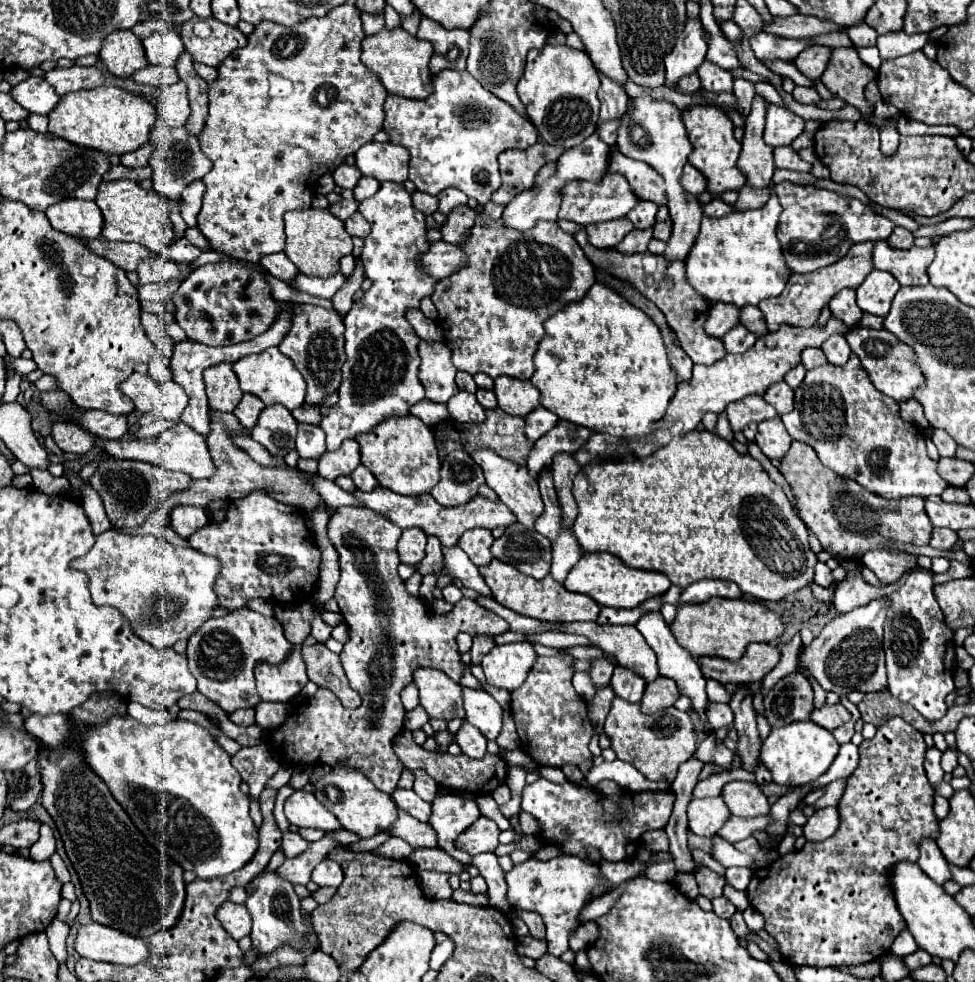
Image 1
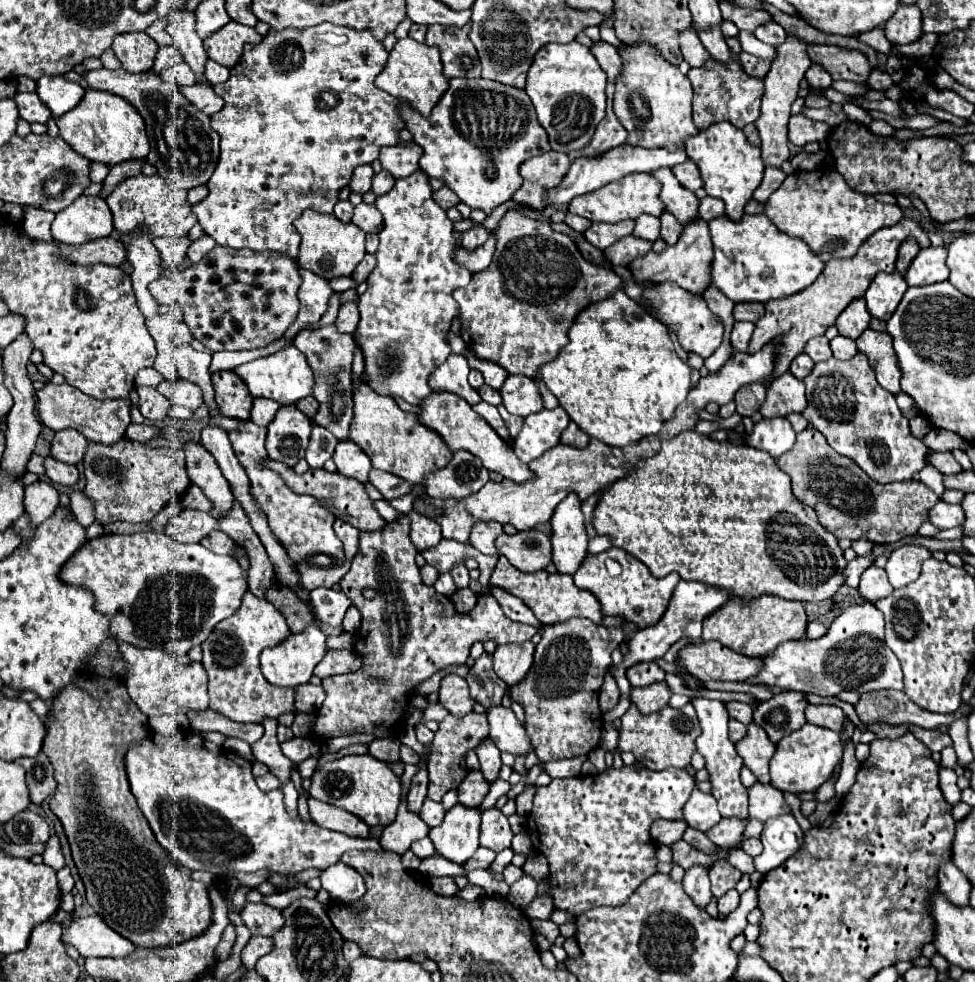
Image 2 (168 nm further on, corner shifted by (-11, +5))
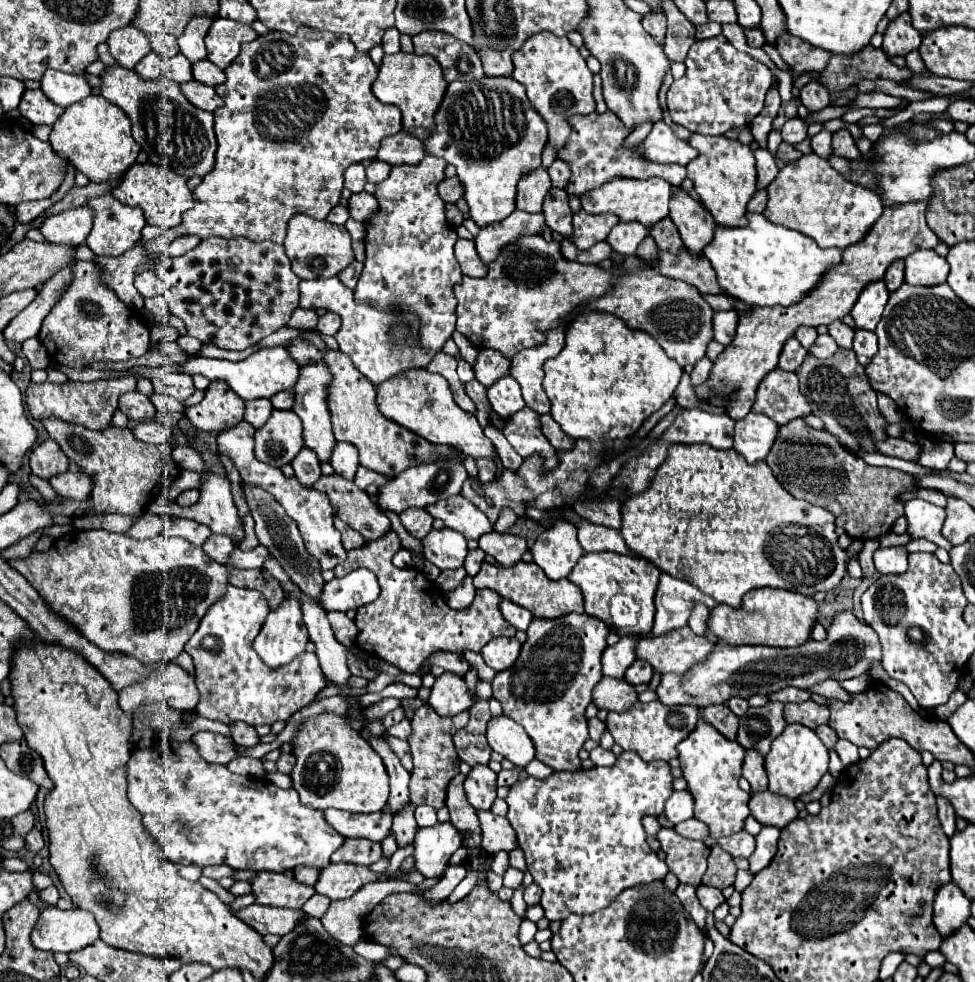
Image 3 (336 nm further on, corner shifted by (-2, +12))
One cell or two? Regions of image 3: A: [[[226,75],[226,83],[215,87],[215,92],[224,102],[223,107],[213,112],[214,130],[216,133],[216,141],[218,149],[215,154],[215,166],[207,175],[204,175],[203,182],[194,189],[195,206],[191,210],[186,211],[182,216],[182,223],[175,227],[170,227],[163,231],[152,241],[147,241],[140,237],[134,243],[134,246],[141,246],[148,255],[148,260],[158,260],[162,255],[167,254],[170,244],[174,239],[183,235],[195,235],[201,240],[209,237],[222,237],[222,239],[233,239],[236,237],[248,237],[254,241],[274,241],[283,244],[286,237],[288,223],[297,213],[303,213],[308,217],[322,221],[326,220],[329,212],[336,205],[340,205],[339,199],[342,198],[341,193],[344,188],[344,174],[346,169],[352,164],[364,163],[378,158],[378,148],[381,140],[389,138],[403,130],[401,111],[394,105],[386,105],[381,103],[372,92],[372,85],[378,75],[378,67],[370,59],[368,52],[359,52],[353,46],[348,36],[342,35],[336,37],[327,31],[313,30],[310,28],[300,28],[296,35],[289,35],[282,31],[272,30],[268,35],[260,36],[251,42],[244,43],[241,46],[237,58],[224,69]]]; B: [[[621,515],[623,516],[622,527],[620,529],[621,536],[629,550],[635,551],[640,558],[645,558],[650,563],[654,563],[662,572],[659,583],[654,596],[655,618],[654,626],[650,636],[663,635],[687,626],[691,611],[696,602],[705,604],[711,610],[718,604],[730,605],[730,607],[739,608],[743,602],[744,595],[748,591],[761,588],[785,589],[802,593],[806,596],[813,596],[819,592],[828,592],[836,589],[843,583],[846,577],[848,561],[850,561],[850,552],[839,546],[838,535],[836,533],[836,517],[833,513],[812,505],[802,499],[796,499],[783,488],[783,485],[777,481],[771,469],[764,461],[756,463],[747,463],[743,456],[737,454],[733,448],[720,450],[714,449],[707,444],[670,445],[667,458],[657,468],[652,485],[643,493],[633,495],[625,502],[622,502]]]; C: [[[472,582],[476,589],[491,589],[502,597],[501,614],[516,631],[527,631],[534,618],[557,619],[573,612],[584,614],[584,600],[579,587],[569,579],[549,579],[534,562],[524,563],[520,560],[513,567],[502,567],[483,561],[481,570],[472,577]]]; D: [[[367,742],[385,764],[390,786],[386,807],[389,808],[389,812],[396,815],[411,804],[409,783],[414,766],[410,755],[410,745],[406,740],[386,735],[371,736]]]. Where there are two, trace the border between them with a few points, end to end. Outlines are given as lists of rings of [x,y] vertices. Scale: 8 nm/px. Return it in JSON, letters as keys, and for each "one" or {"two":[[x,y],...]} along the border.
{"A":"one","B":{"two":[[662,572],[682,578],[686,582],[693,584],[702,593],[710,596],[718,603]]},"C":{"two":[[502,599],[504,598],[523,606],[534,617]]},"D":{"two":[[387,736],[386,741],[390,748],[409,774]]}}

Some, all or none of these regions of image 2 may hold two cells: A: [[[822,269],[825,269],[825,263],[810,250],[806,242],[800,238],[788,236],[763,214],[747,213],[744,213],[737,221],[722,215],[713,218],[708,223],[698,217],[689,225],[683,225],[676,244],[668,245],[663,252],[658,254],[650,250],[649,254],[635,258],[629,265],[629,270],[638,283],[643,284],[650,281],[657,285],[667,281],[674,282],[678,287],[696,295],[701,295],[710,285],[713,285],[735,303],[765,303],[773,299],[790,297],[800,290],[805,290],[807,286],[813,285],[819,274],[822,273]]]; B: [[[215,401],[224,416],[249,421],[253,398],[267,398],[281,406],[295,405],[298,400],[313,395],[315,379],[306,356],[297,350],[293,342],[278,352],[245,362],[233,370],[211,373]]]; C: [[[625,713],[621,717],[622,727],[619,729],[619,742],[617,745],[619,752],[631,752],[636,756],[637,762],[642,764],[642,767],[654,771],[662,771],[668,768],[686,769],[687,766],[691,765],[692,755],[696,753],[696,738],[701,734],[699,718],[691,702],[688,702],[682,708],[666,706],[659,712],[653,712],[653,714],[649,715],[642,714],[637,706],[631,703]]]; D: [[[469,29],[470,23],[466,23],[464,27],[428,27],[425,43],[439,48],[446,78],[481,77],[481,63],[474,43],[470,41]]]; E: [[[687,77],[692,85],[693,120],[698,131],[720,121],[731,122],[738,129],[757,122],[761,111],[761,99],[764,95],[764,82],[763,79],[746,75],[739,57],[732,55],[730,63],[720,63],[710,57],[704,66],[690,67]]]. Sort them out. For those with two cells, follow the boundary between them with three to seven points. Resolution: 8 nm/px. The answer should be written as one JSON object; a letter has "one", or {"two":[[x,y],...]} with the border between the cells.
{"A":{"two":[[709,223],[708,229],[712,243],[710,263],[711,284]]},"B":{"two":[[232,371],[241,379],[253,397]]},"C":"one","D":"one","E":"one"}

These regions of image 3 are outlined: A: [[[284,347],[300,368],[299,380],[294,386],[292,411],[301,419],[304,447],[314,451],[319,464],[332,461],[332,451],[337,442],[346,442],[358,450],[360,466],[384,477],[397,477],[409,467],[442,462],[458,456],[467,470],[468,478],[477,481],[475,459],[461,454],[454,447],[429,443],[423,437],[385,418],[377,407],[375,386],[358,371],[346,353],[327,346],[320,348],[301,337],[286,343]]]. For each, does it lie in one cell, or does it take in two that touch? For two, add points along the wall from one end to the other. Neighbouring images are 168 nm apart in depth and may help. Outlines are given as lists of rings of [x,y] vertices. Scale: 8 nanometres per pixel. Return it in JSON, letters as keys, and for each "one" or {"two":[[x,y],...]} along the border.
{"A":{"two":[[300,368],[322,362],[328,371],[331,380],[325,391],[326,405],[337,441]]}}

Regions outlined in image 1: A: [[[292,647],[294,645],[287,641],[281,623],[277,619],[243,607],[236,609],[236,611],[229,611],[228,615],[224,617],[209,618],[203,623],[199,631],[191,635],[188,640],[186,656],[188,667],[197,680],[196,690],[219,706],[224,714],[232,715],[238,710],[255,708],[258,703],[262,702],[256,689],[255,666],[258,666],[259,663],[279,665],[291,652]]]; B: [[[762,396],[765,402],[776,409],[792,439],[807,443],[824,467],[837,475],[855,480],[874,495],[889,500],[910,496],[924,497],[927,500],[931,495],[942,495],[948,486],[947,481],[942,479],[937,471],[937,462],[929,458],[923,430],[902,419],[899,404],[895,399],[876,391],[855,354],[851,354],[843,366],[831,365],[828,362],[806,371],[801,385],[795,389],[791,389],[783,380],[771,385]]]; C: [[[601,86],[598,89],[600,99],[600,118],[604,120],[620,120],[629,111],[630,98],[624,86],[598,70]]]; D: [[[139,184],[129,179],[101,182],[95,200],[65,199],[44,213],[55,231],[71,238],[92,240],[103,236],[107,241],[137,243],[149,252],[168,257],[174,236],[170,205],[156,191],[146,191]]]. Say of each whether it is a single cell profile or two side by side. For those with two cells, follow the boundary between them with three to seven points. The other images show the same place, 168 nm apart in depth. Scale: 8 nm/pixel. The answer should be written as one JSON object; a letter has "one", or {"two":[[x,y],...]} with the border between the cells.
{"A":"one","B":{"two":[[794,389],[792,409],[787,413],[779,415]]},"C":"one","D":{"two":[[94,200],[103,220],[100,230],[101,235]]}}

